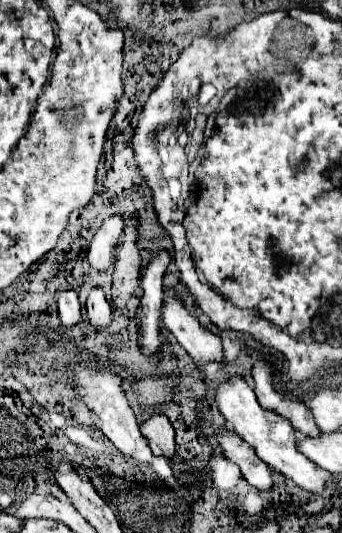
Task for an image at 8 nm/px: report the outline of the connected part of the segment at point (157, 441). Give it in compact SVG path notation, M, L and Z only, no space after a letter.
M153 415L141 425L141 433L149 439L151 451L155 457L173 457L175 455L175 433L173 425L165 415Z

